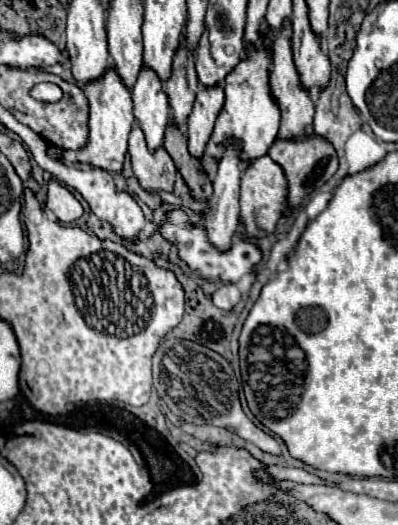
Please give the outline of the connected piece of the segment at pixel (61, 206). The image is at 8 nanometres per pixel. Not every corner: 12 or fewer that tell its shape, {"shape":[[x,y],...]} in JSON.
{"shape":[[56,179],[48,181],[46,209],[62,223],[82,217],[80,201]]}

